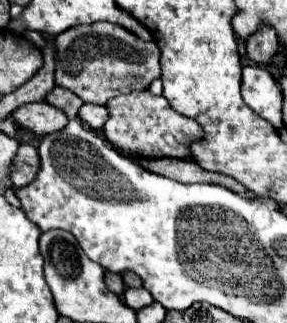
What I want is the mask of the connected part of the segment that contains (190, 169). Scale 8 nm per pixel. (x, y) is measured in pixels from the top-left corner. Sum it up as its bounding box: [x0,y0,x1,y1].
[141,160,253,198]

